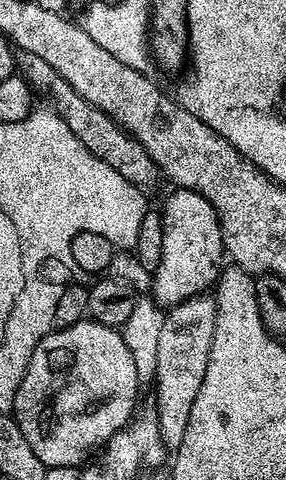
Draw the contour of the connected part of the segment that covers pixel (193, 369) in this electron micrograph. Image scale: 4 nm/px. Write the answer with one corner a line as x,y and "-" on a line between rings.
215,296
192,297
167,310
158,338
158,363
154,382
154,404
158,411
158,427
162,431
165,450
175,451
186,436
190,410
194,408
194,399
198,399
198,387
202,387
202,379
206,379
215,326

